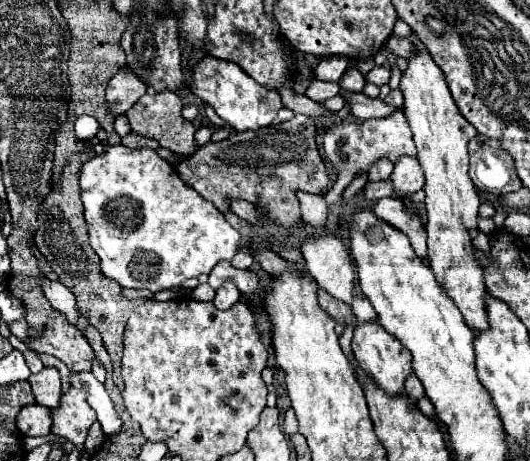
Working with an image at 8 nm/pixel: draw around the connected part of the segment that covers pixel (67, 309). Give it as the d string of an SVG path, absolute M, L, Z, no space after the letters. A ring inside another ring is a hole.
M40 279L42 281L42 291L44 291L44 297L50 301L50 305L54 309L58 309L60 313L64 315L74 315L74 325L78 323L78 307L76 307L76 299L74 295L58 281L48 281L48 279Z

